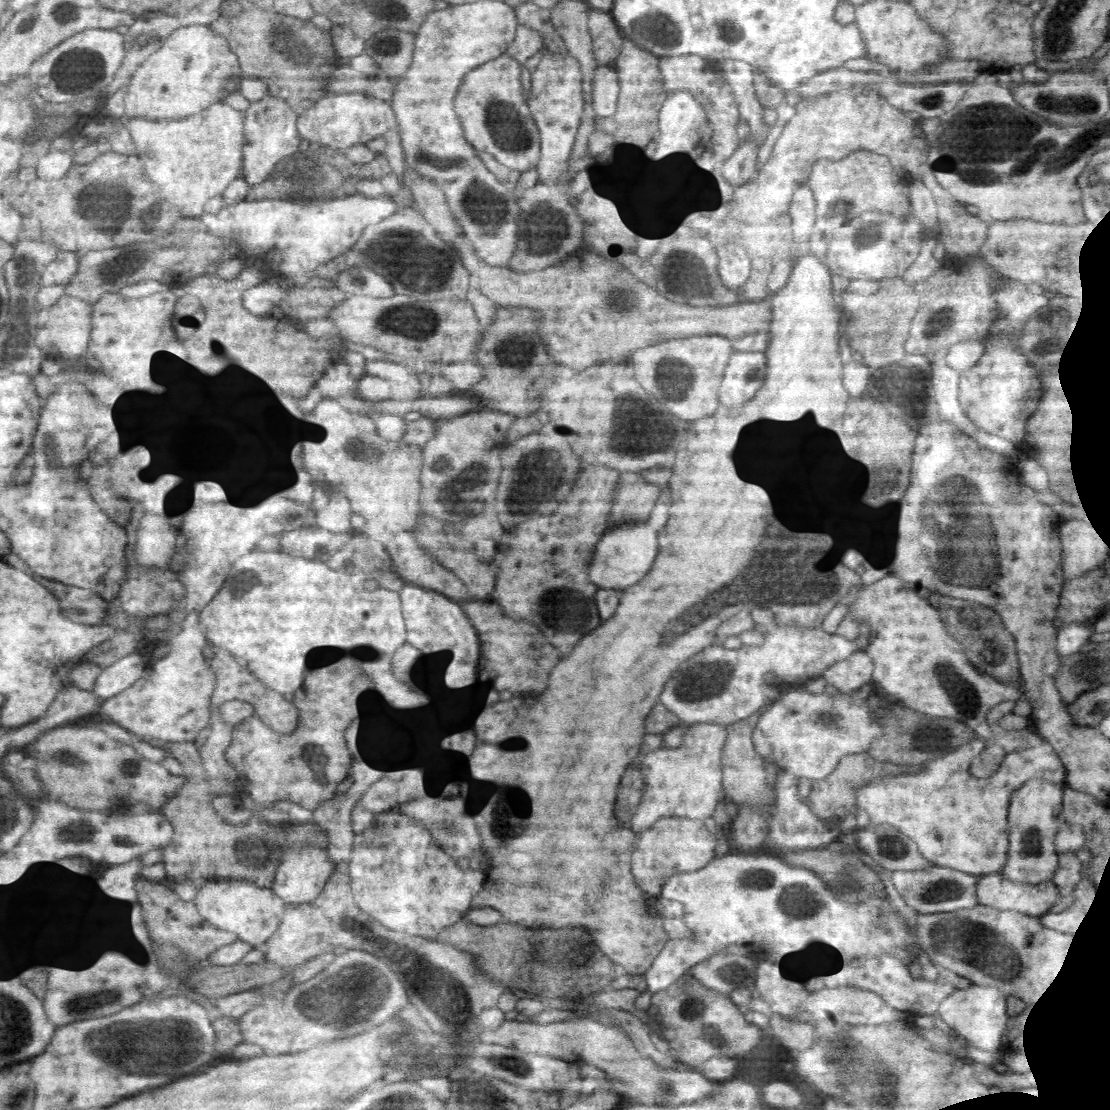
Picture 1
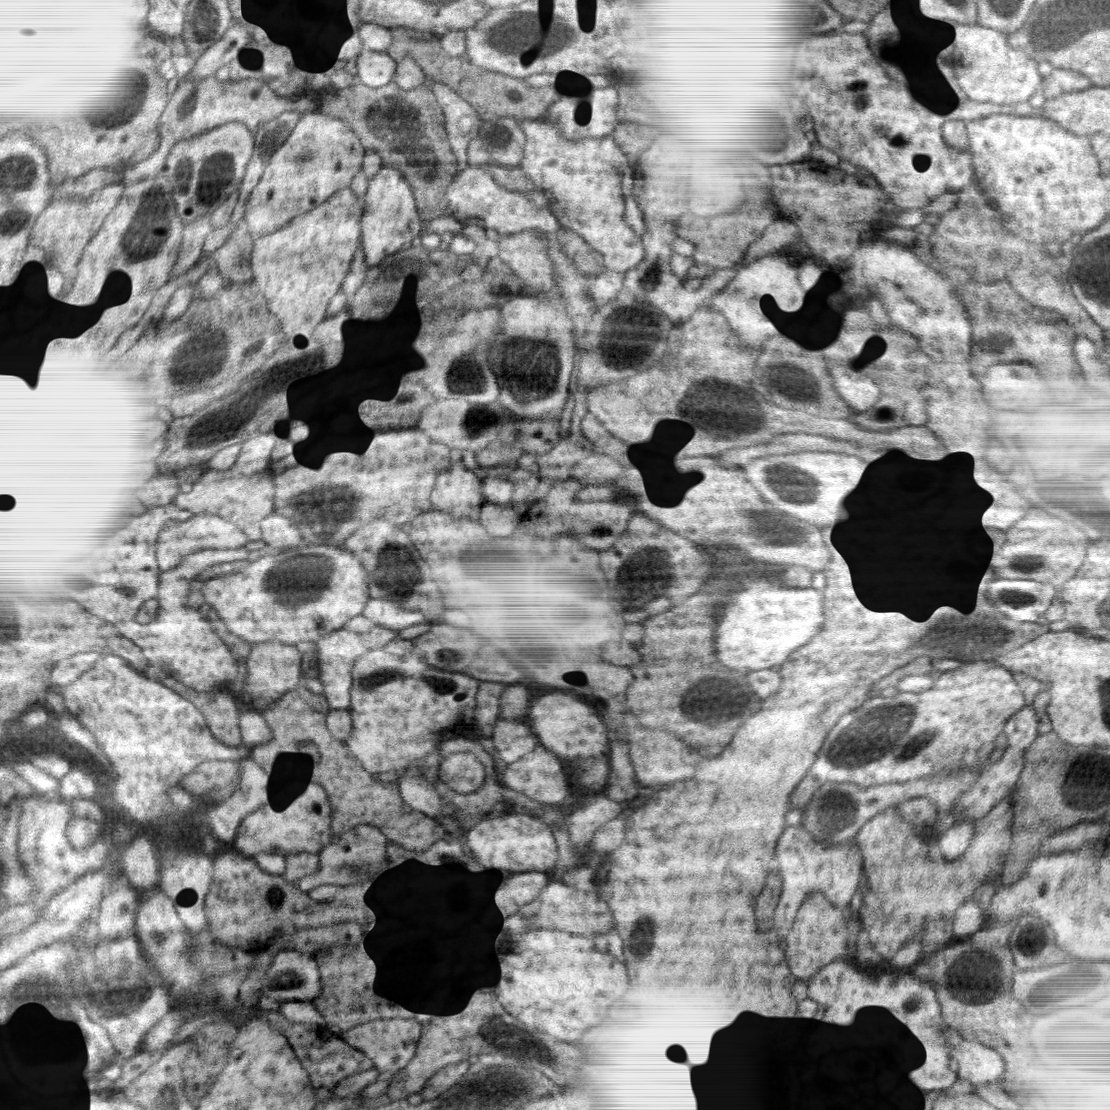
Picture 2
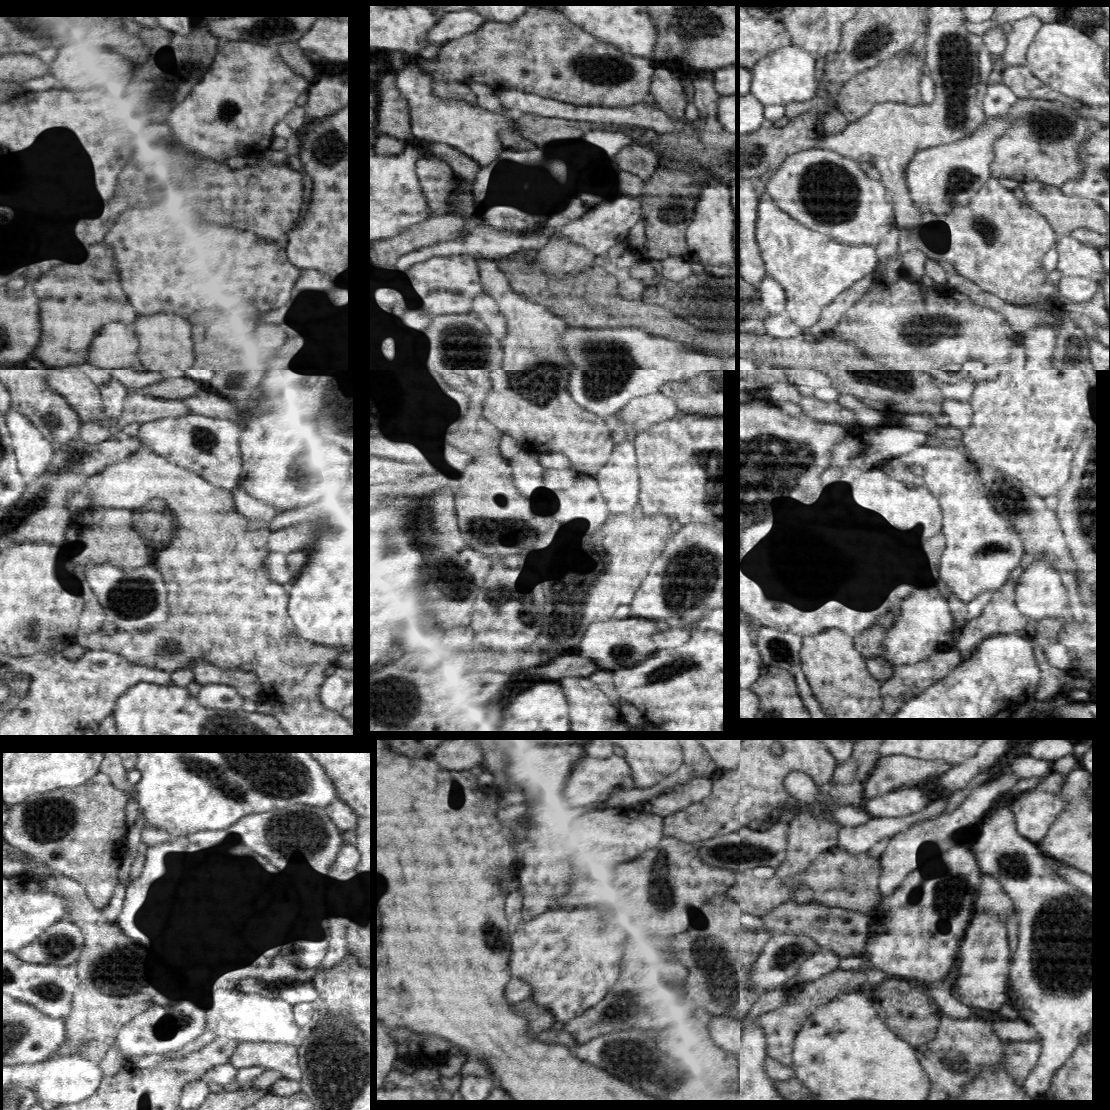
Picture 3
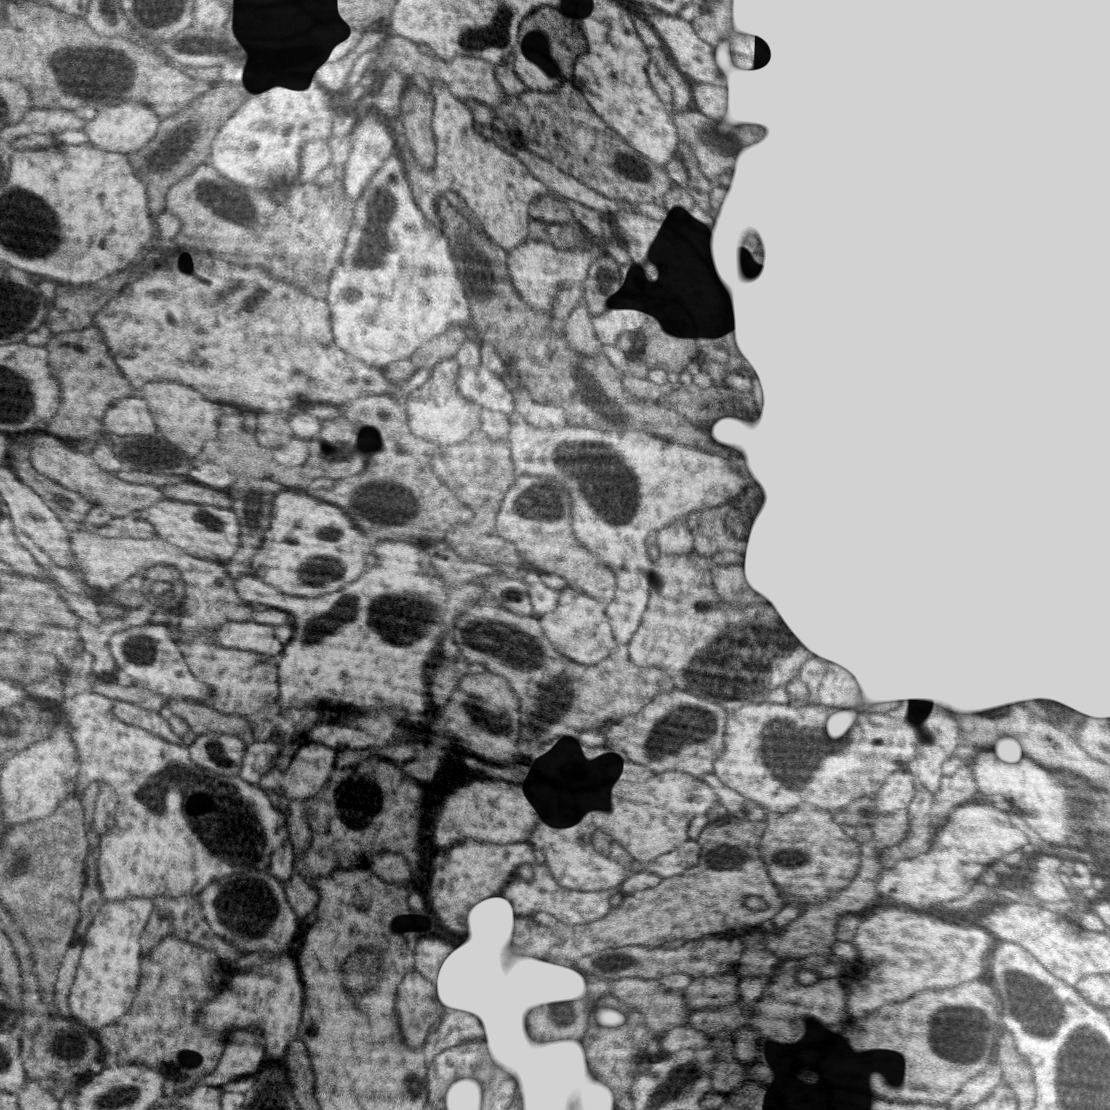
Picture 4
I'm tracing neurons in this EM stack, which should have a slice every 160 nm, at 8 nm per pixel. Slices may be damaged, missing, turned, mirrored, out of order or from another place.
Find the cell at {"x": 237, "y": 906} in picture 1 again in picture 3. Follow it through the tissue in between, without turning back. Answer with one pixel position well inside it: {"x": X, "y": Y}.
{"x": 731, "y": 1036}

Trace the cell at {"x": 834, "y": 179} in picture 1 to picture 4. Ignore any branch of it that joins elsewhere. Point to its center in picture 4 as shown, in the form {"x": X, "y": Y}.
{"x": 90, "y": 381}

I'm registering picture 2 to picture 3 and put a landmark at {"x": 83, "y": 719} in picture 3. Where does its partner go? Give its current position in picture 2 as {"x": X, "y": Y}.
{"x": 1056, "y": 687}

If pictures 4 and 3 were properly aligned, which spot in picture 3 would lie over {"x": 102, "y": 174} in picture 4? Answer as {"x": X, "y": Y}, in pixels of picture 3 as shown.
{"x": 70, "y": 113}

